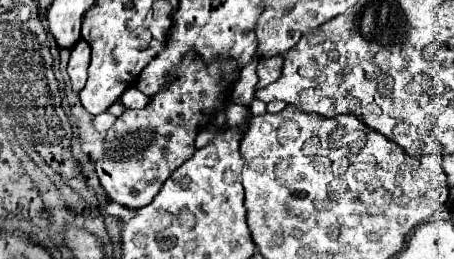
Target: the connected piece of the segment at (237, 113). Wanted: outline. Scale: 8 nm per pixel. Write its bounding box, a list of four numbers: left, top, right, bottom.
[228,103,248,125]

